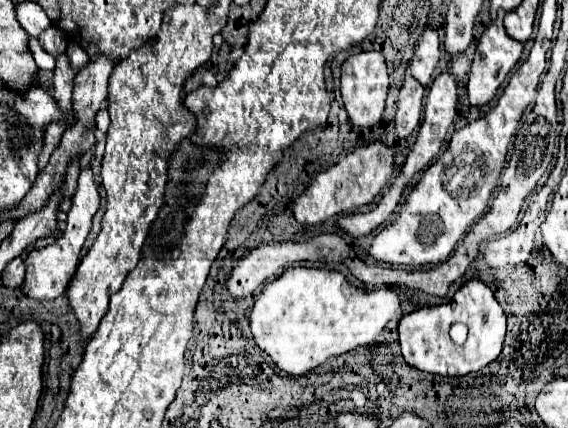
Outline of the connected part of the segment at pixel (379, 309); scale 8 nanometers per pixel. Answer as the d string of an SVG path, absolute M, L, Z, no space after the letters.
M298 266L298 268L288 268L282 276L278 276L276 280L264 286L250 314L250 330L258 348L266 352L280 370L292 376L302 376L314 370L316 366L324 364L328 358L340 356L358 346L374 342L376 336L392 320L394 312L398 310L398 304L400 300L394 290L376 288L376 290L366 292L350 284L342 272L328 270L328 268Z

